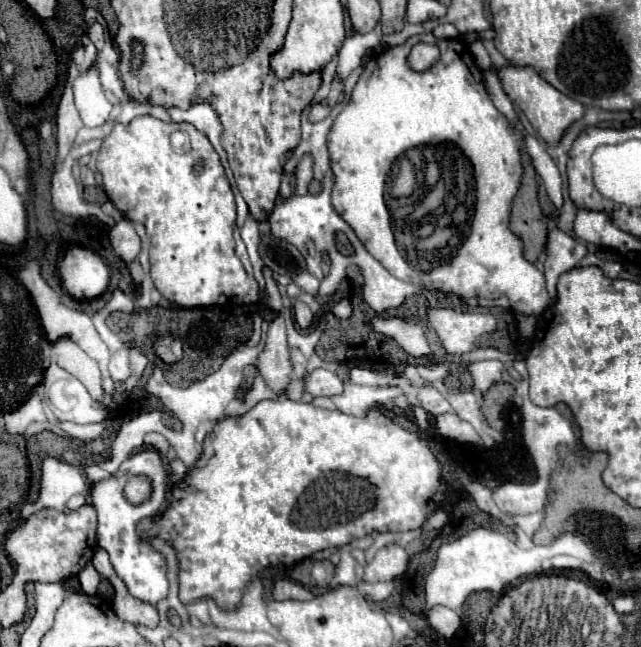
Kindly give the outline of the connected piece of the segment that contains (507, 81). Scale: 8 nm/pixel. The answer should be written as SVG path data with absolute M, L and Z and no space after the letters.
M505 66L501 70L497 70L497 76L503 84L505 94L511 98L511 102L515 106L519 106L519 110L527 116L527 120L531 122L531 126L535 128L535 132L549 144L557 144L559 138L563 136L565 128L569 124L573 124L575 120L579 120L583 116L583 106L579 106L579 102L575 102L573 98L567 98L565 94L561 94L559 90L555 90L549 82L545 82L531 66Z

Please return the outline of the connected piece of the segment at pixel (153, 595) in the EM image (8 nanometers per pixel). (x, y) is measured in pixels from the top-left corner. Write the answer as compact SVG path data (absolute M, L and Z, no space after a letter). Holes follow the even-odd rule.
M143 450L143 458L139 458L139 456L129 458L117 474L113 474L107 480L95 482L91 486L91 500L93 500L93 504L97 508L97 514L99 514L99 528L97 528L99 546L103 550L107 550L107 554L111 558L111 564L115 566L115 572L127 584L129 592L135 598L139 598L143 602L151 602L151 604L157 604L159 600L169 596L167 560L159 550L155 550L151 546L149 538L141 538L137 534L137 522L141 522L145 518L151 518L161 510L161 506L165 504L165 496L169 492L169 484L171 484L169 472L167 472L167 466L165 466L163 458L159 456L159 452L157 450ZM135 462L137 462L135 472L145 474L147 478L151 478L151 484L153 484L151 500L143 506L133 506L123 498L123 486L129 478L129 472L125 468L135 468ZM127 518L131 518L131 522L127 522Z

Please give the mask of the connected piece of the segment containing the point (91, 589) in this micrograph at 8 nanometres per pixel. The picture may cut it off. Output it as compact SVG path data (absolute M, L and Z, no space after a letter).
M89 562L81 572L79 572L79 580L81 580L81 588L85 594L95 594L97 586L99 586L99 572L93 568L93 564Z

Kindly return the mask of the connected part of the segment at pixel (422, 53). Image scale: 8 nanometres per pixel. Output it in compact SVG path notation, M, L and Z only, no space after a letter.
M413 46L407 56L407 62L415 72L427 72L439 62L439 56L439 46Z

